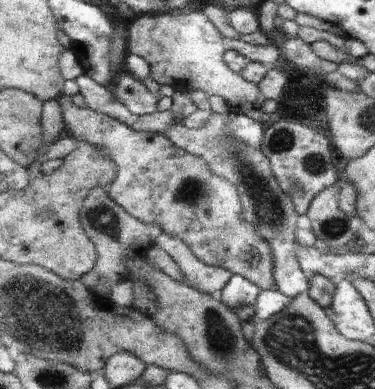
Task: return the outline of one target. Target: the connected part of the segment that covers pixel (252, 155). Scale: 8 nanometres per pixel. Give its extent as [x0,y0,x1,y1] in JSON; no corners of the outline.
[163,113,310,297]

